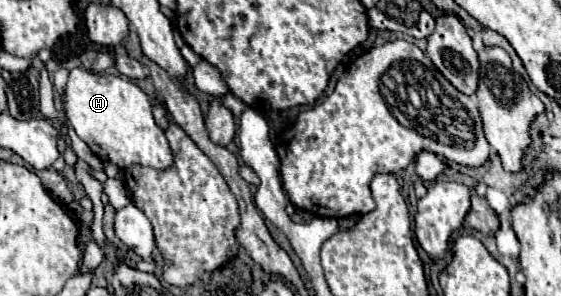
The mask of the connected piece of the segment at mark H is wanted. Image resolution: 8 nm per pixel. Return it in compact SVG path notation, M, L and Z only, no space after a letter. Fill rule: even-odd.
M83 67L71 69L61 97L61 107L75 133L99 159L111 161L117 167L147 165L165 169L169 163L173 163L165 133L153 121L149 97L125 77L91 73Z

